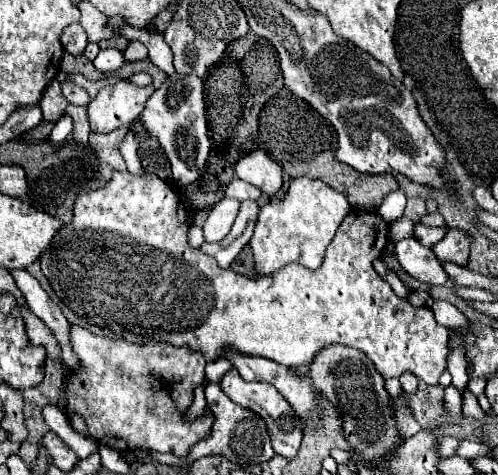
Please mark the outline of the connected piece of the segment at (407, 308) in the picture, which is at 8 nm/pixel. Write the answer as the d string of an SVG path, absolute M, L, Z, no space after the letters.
M114 172L112 182L108 182L104 188L100 190L92 190L86 194L80 194L76 204L74 204L74 220L66 226L62 226L62 230L54 236L50 248L42 254L40 264L42 264L42 272L48 278L52 290L58 294L58 298L70 308L74 310L78 316L86 318L90 324L96 326L108 326L112 332L120 332L120 326L124 326L124 330L130 330L134 334L142 334L142 336L150 336L150 338L162 338L170 344L176 346L184 346L188 344L192 350L198 352L206 352L210 358L216 358L216 348L234 348L242 354L252 354L252 356L264 356L268 360L274 360L286 368L298 368L304 364L310 364L312 358L330 344L344 344L344 346L352 346L356 350L362 350L376 366L376 370L384 376L384 378L392 378L392 376L400 376L402 372L410 370L414 372L420 380L424 380L426 384L436 384L440 374L446 370L446 356L448 356L448 336L450 330L442 328L436 320L434 320L434 312L430 308L416 308L412 306L406 298L400 298L394 294L394 290L384 282L384 278L380 278L376 274L376 270L372 268L372 262L382 254L386 242L388 242L388 234L390 234L390 224L378 214L378 212L350 212L344 222L340 224L334 240L330 242L330 246L326 248L326 256L324 262L318 270L308 270L306 266L300 264L288 264L282 270L270 274L270 276L260 276L260 278L246 278L240 276L232 270L220 270L216 260L202 254L196 248L188 246L188 228L190 228L192 220L190 214L184 208L184 202L178 198L176 194L176 186L168 184L164 180L160 180L154 174L144 174L144 176L132 176L132 174L122 174L122 172Z

